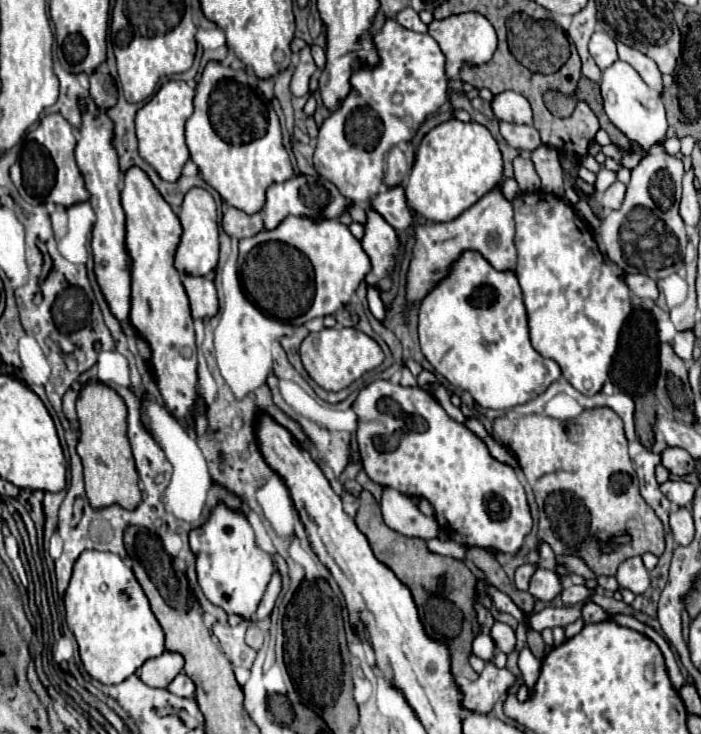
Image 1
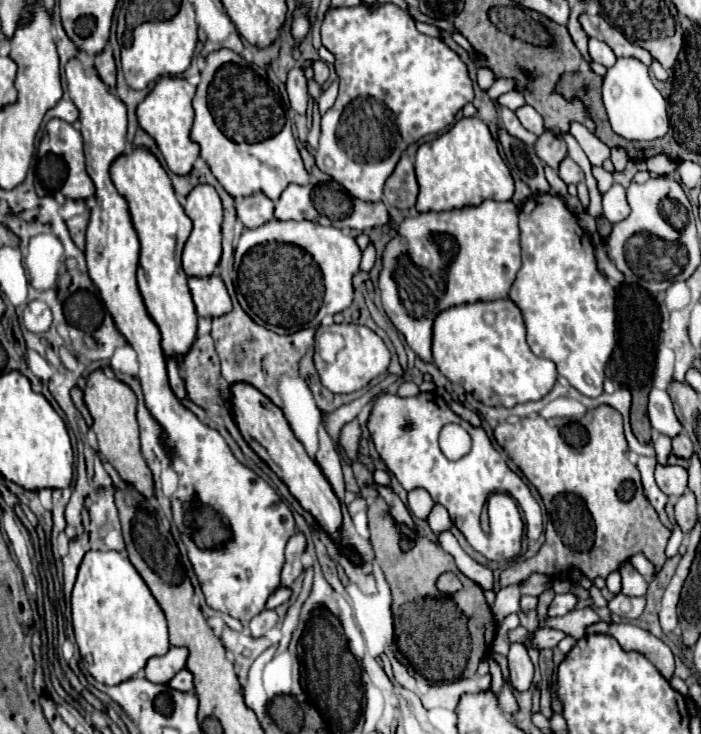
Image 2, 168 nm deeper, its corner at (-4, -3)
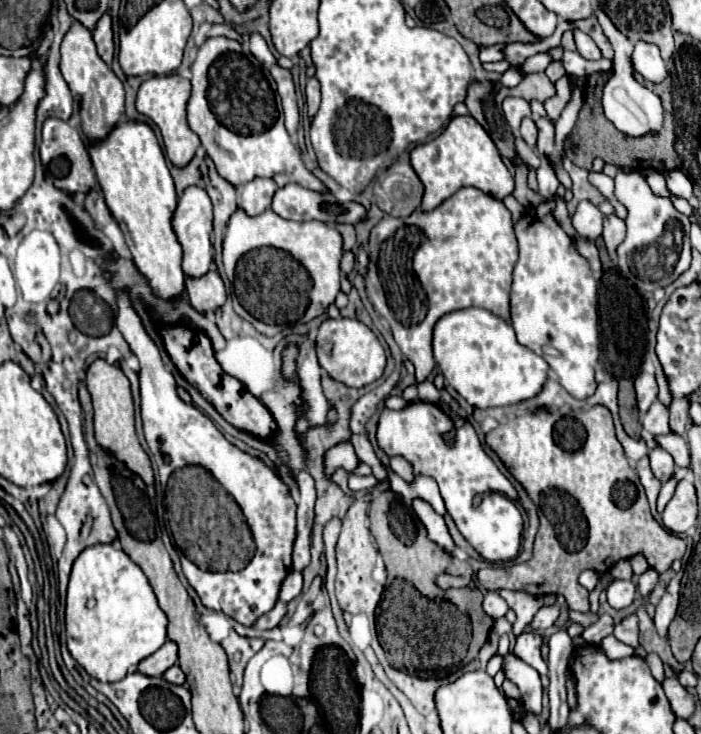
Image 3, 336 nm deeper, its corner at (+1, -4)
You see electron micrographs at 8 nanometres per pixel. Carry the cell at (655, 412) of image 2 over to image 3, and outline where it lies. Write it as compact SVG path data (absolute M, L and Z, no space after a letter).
M641 373L635 379L635 391L637 391L637 407L641 413L647 413L651 403L657 401L657 383L655 377L649 373Z

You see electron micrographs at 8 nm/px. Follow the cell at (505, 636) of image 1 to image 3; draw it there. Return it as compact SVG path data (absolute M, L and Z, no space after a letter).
M513 653L505 655L503 671L505 671L505 677L511 683L515 683L517 689L521 691L521 699L523 699L525 709L529 713L533 713L533 715L539 715L539 711L541 711L541 697L543 697L539 673L533 667L529 667L525 661L515 657Z

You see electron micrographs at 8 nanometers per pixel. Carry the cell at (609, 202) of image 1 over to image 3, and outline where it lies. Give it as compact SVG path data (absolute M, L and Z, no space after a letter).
M617 213L605 215L605 219L603 219L603 241L605 241L611 257L615 257L615 245L619 245L619 241L623 241L623 233L625 233L625 221L621 217L617 217Z

